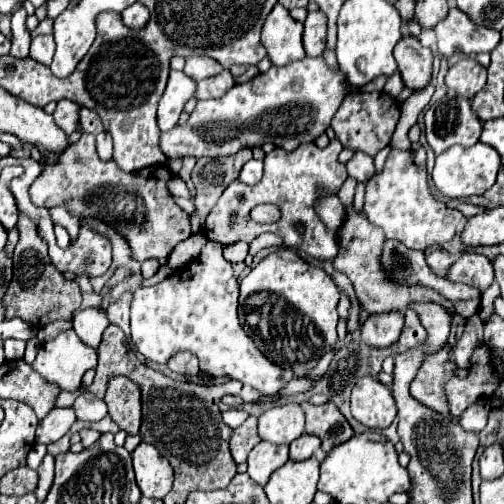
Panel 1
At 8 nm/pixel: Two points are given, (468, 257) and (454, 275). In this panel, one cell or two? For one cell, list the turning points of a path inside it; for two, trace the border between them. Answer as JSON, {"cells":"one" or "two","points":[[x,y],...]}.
{"cells":"one","points":[[460,266]]}

